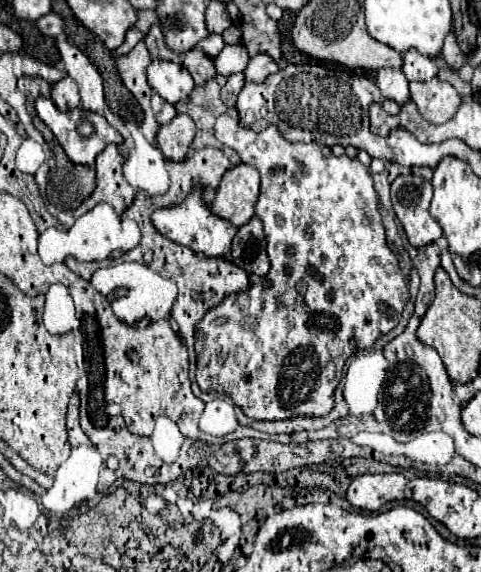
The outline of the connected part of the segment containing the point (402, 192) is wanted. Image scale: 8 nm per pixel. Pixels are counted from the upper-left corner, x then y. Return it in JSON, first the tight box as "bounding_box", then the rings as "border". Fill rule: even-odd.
{"bounding_box":[391,176,443,248],"border":[[[397,176],[391,184],[393,210],[413,248],[423,248],[443,236],[441,226],[431,218],[431,184],[419,176]]]}

